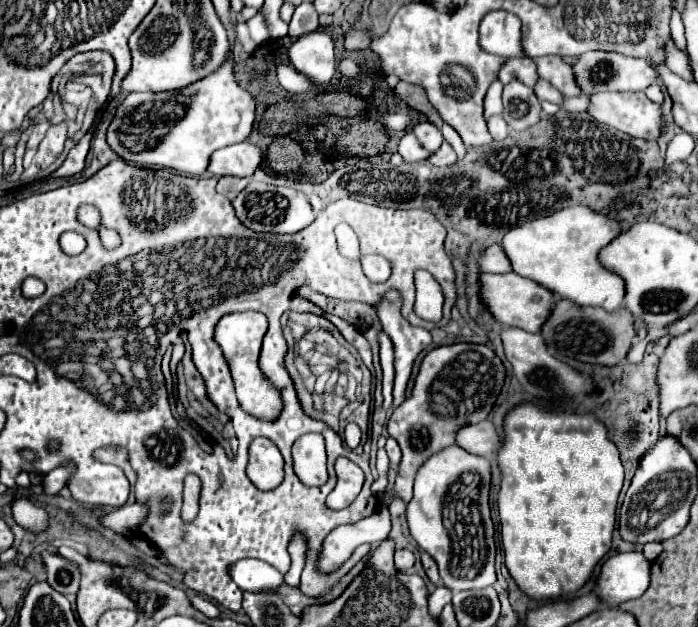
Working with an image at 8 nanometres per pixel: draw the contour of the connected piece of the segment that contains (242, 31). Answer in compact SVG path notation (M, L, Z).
M238 22L238 24L236 24L236 40L242 44L244 52L246 52L246 48L252 52L254 48L258 47L257 44L254 44L254 42L250 40L250 36L248 36L248 30L246 30L246 24L244 24L244 22Z

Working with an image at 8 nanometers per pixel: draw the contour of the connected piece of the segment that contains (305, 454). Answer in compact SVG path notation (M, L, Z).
M316 432L304 434L292 446L293 468L306 484L326 482L326 450L324 438Z

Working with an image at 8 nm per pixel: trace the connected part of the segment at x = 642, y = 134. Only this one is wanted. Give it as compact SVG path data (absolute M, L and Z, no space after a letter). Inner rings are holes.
M600 92L600 94L592 94L590 106L586 112L596 121L612 126L612 128L616 128L616 130L620 130L632 138L642 138L642 140L658 140L664 134L664 126L666 126L662 106L648 102L644 92Z

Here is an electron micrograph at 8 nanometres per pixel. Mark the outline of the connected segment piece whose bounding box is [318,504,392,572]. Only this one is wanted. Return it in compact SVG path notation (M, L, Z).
M384 504L370 516L362 518L360 522L338 526L336 530L332 530L332 534L328 534L328 538L324 542L328 554L324 554L324 550L322 550L322 556L318 562L320 570L322 572L336 570L342 562L348 560L348 556L352 554L352 550L356 546L360 546L364 542L368 542L368 544L382 542L384 538L388 538L390 528L392 528L390 514Z

